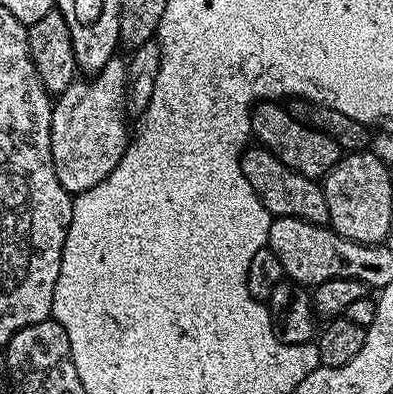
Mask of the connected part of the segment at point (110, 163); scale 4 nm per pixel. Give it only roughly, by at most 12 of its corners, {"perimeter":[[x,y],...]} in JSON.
{"perimeter":[[128,64],[57,93],[52,166],[71,194],[126,152]]}

